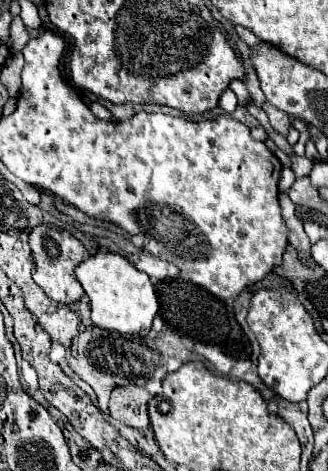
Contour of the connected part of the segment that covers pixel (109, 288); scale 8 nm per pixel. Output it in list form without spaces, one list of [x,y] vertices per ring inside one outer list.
[[[97,252],[97,254],[89,256],[87,260],[83,260],[77,266],[75,272],[77,272],[77,278],[79,278],[85,294],[91,300],[91,320],[95,326],[105,328],[105,330],[117,330],[119,334],[147,336],[147,332],[151,330],[151,322],[159,310],[159,302],[157,302],[155,288],[153,288],[149,276],[145,272],[139,272],[125,256],[113,254],[113,252]]]

